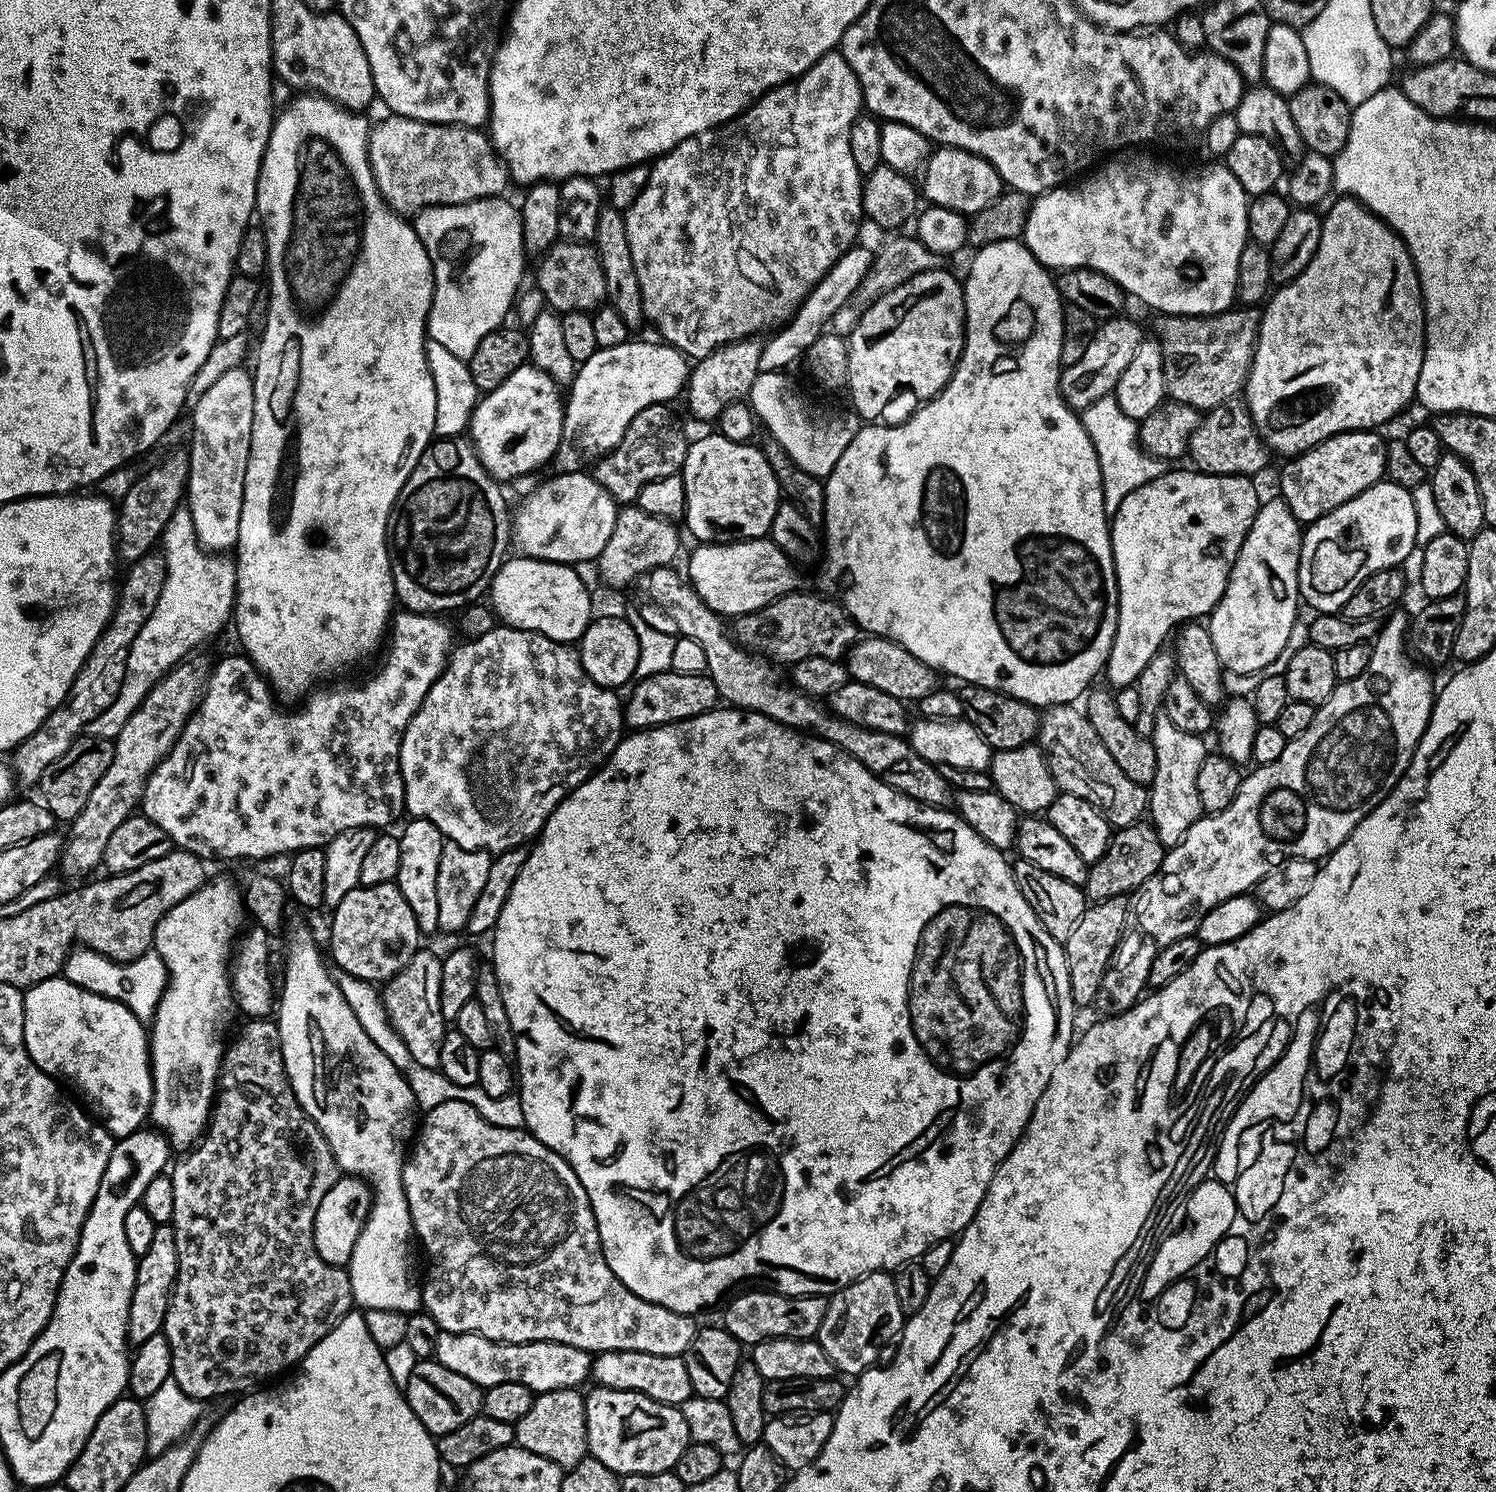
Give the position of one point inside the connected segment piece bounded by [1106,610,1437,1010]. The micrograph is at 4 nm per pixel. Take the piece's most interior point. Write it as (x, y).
(1302, 806)

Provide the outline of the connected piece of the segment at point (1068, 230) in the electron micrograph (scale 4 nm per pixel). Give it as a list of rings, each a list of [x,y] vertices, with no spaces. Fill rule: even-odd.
[[[1128,150],[1112,159],[1104,162],[1109,162],[1109,164],[1101,163],[1095,171],[1088,174],[1093,174],[1093,176],[1085,175],[1083,178],[1080,178],[1085,178],[1085,180],[1077,179],[1075,182],[1072,182],[1077,182],[1077,184],[1069,183],[1067,186],[1057,186],[1035,197],[1032,200],[1032,208],[1028,211],[1028,221],[1024,227],[1022,237],[1023,243],[1027,244],[1033,256],[1045,268],[1049,270],[1093,268],[1110,278],[1114,278],[1114,282],[1118,282],[1129,297],[1137,296],[1142,303],[1149,304],[1152,308],[1157,308],[1155,311],[1160,314],[1171,314],[1173,316],[1212,316],[1215,312],[1228,311],[1229,308],[1233,307],[1236,300],[1238,254],[1242,254],[1244,245],[1249,243],[1250,240],[1247,228],[1247,212],[1250,197],[1248,193],[1242,190],[1242,185],[1238,182],[1238,178],[1234,178],[1234,174],[1230,174],[1228,167],[1220,162],[1212,162],[1209,168],[1196,168],[1193,172],[1179,172],[1178,169],[1171,168],[1168,164],[1160,164],[1159,158],[1151,156],[1148,150]]]

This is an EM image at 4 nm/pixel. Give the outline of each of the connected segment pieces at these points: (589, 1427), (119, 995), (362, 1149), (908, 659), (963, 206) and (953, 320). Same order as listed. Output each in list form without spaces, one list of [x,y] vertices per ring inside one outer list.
[[[599,1386],[593,1387],[593,1392],[590,1391],[584,1397],[584,1405],[586,1406],[586,1434],[588,1435],[588,1451],[594,1458],[598,1458],[598,1462],[602,1462],[602,1466],[610,1466],[610,1470],[614,1470],[617,1474],[623,1474],[624,1476],[633,1476],[634,1474],[658,1474],[659,1472],[673,1471],[678,1462],[678,1458],[682,1458],[682,1450],[686,1450],[686,1446],[690,1443],[690,1437],[688,1434],[688,1427],[686,1426],[686,1418],[682,1418],[679,1407],[674,1404],[663,1404],[657,1400],[651,1400],[650,1397],[644,1396],[640,1392],[627,1392],[626,1390],[614,1390],[613,1388],[601,1388]]]
[[[80,946],[69,954],[62,972],[67,980],[94,994],[122,1001],[141,1022],[150,1022],[154,1018],[164,987],[168,985],[168,971],[162,958],[154,950],[142,954],[137,960],[120,964],[117,960]]]
[[[308,928],[294,929],[288,936],[288,945],[285,946],[284,952],[288,957],[284,960],[284,989],[281,987],[278,992],[278,1014],[280,1010],[278,1023],[280,1026],[280,1049],[282,1050],[282,1058],[286,1066],[288,1081],[292,1083],[294,1094],[298,1098],[298,1102],[306,1110],[308,1117],[318,1126],[318,1130],[322,1130],[322,1134],[334,1154],[336,1164],[340,1168],[341,1173],[367,1180],[372,1189],[372,1209],[366,1218],[366,1226],[362,1226],[362,1234],[358,1234],[358,1242],[354,1242],[354,1254],[346,1265],[350,1286],[352,1287],[353,1301],[364,1310],[370,1308],[374,1310],[394,1310],[405,1314],[421,1311],[422,1276],[419,1271],[416,1273],[416,1268],[412,1265],[414,1233],[412,1230],[412,1219],[410,1218],[410,1206],[406,1202],[406,1190],[402,1182],[406,1153],[413,1143],[414,1133],[418,1128],[418,1105],[416,1099],[404,1075],[397,1070],[394,1062],[390,1062],[390,1058],[386,1058],[386,1054],[382,1054],[382,1050],[378,1050],[378,1046],[374,1046],[374,1042],[370,1042],[366,1030],[362,1030],[362,1022],[358,1022],[358,1018],[354,1018],[354,1010],[350,1010],[350,1006],[346,1006],[346,998],[342,998],[342,990],[338,990],[335,975],[331,971],[328,973],[329,965],[326,963],[325,953],[324,956],[320,953],[320,948],[316,945],[316,940],[312,937],[311,930]]]
[[[868,634],[857,639],[856,645],[848,651],[846,667],[851,679],[866,686],[874,686],[905,702],[919,702],[922,698],[926,698],[926,694],[935,692],[938,687],[936,669],[928,668],[926,662],[914,658],[910,650],[903,648],[898,642],[889,640],[887,636]]]
[[[937,147],[924,164],[923,176],[922,196],[923,199],[924,196],[928,199],[929,205],[949,208],[965,214],[971,214],[990,206],[990,202],[994,202],[994,198],[998,198],[1006,188],[998,170],[994,170],[994,166],[990,166],[990,162],[986,162],[986,158],[961,148]]]
[[[943,267],[935,268],[934,270],[926,270],[922,274],[918,274],[914,278],[910,278],[902,286],[898,286],[894,290],[890,290],[886,294],[882,294],[868,307],[862,314],[862,318],[858,322],[858,326],[854,326],[851,336],[847,337],[848,341],[848,383],[846,385],[846,393],[852,399],[852,404],[855,415],[864,422],[876,422],[881,419],[880,416],[884,412],[884,407],[899,394],[903,388],[909,388],[914,395],[917,396],[917,401],[927,402],[933,396],[939,394],[944,387],[950,382],[950,378],[954,374],[957,364],[960,363],[960,355],[964,349],[964,285],[958,279],[955,280],[950,273],[944,272]]]

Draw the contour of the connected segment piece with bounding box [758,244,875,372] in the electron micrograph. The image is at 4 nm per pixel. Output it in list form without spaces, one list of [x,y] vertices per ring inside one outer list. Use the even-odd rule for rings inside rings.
[[[862,244],[853,245],[849,250],[834,264],[830,271],[824,275],[819,282],[808,292],[808,296],[800,304],[785,325],[786,329],[778,331],[769,341],[763,343],[763,350],[758,360],[760,372],[776,372],[787,369],[786,366],[792,362],[797,362],[803,357],[819,336],[823,335],[825,328],[829,325],[834,313],[838,312],[842,303],[850,298],[850,294],[861,285],[862,280],[869,272],[875,253],[868,250]]]

